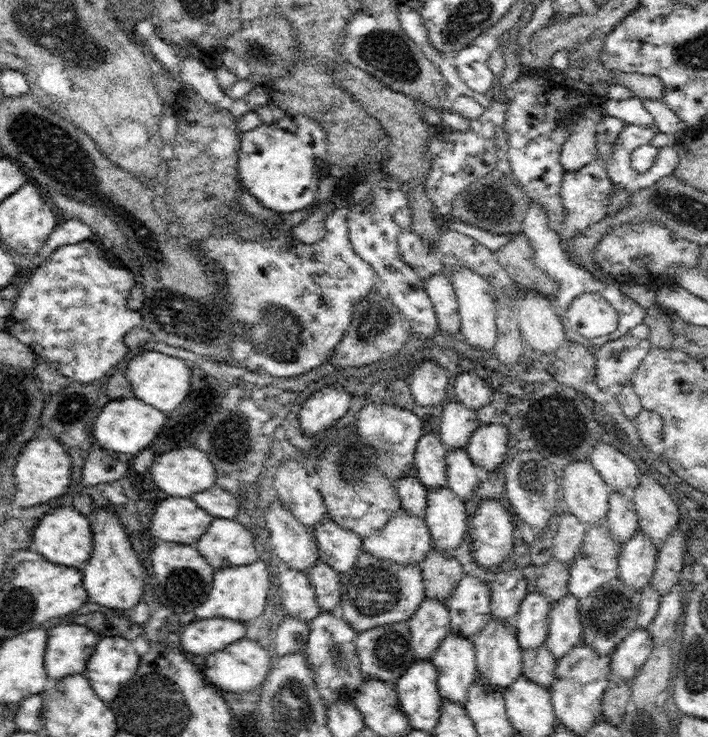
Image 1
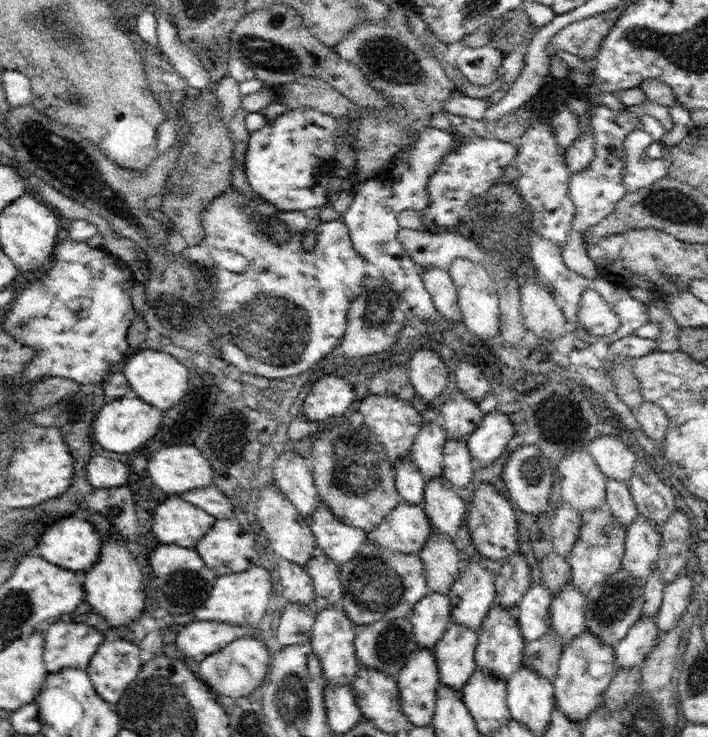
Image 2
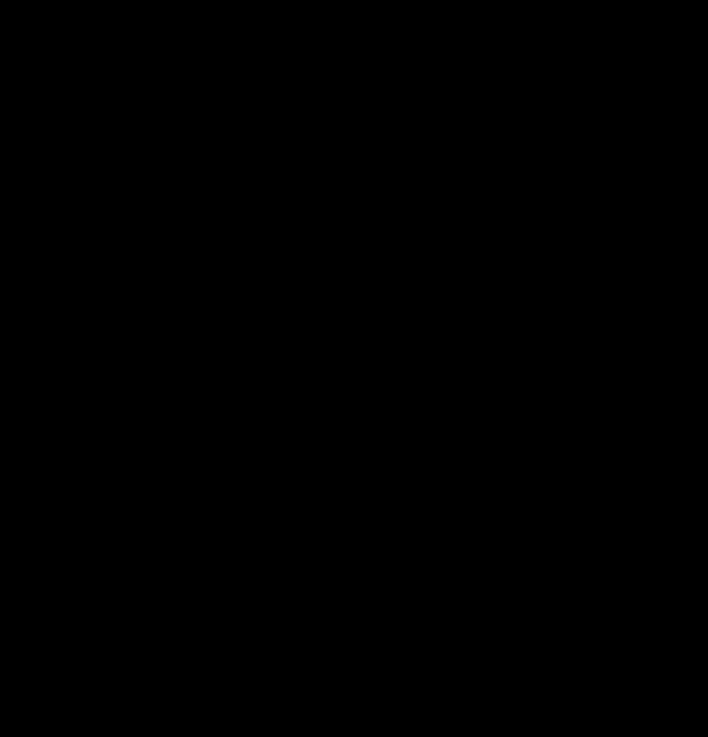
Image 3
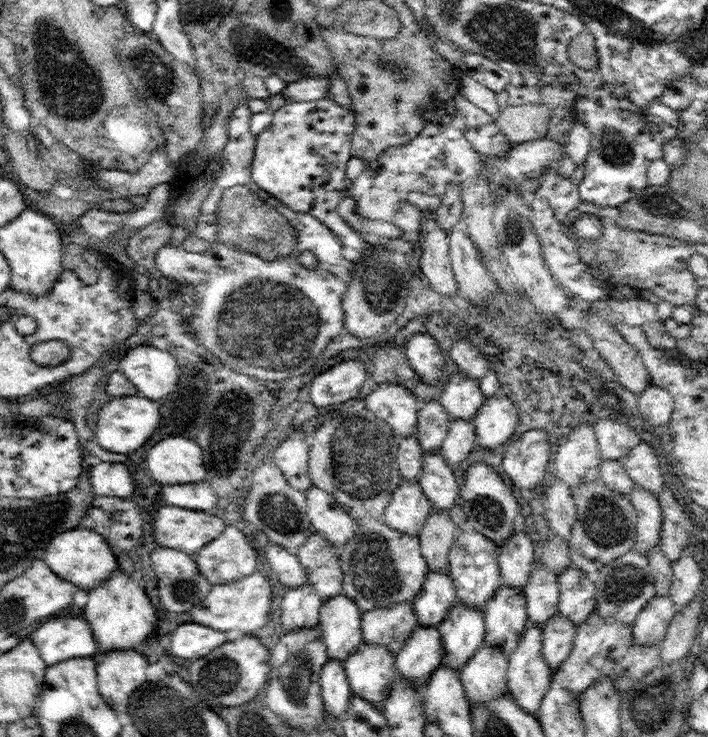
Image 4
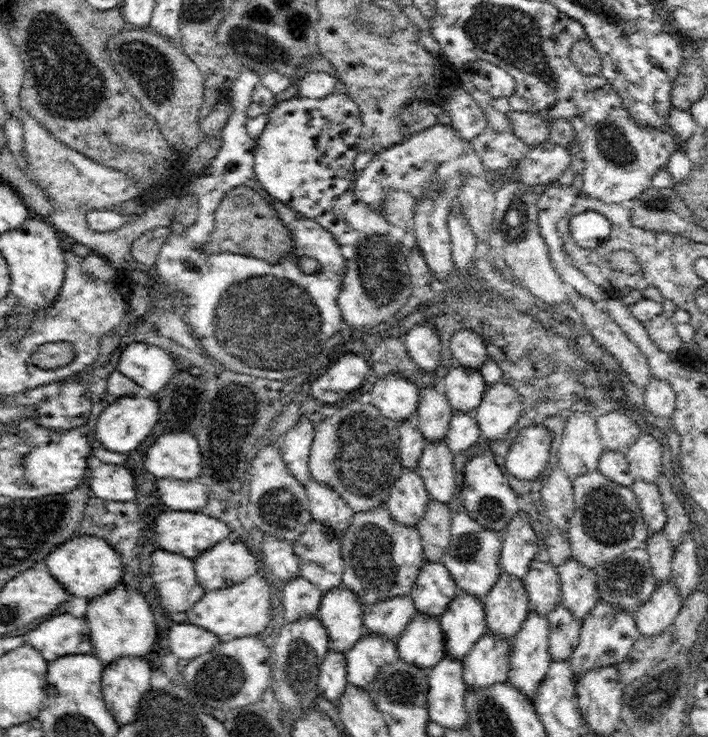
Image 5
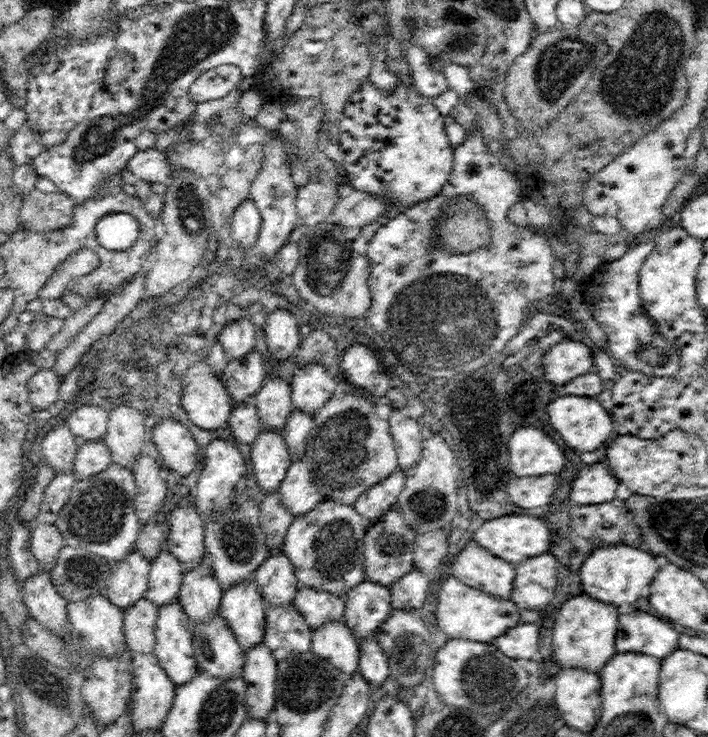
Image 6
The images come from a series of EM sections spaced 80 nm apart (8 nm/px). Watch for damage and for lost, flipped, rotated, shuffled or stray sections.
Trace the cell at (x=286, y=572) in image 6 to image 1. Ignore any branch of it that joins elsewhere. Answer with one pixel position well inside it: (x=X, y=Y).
(x=429, y=626)

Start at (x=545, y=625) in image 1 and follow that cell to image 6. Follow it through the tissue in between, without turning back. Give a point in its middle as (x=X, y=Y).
(x=165, y=573)

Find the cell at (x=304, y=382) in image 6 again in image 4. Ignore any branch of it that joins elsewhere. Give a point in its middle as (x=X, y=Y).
(x=395, y=404)

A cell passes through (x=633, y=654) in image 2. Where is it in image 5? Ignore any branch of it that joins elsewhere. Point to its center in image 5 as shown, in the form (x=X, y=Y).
(x=659, y=613)

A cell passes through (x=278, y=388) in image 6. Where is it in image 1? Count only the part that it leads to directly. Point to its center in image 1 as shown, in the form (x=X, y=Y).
(x=431, y=452)

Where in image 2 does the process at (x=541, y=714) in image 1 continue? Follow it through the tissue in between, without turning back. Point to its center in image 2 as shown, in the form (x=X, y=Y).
(x=530, y=699)

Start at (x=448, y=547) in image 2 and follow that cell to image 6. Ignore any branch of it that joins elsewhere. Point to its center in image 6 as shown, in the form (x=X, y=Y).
(x=274, y=518)

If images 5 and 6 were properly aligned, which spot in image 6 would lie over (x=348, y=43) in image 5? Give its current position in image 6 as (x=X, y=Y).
(x=359, y=43)

